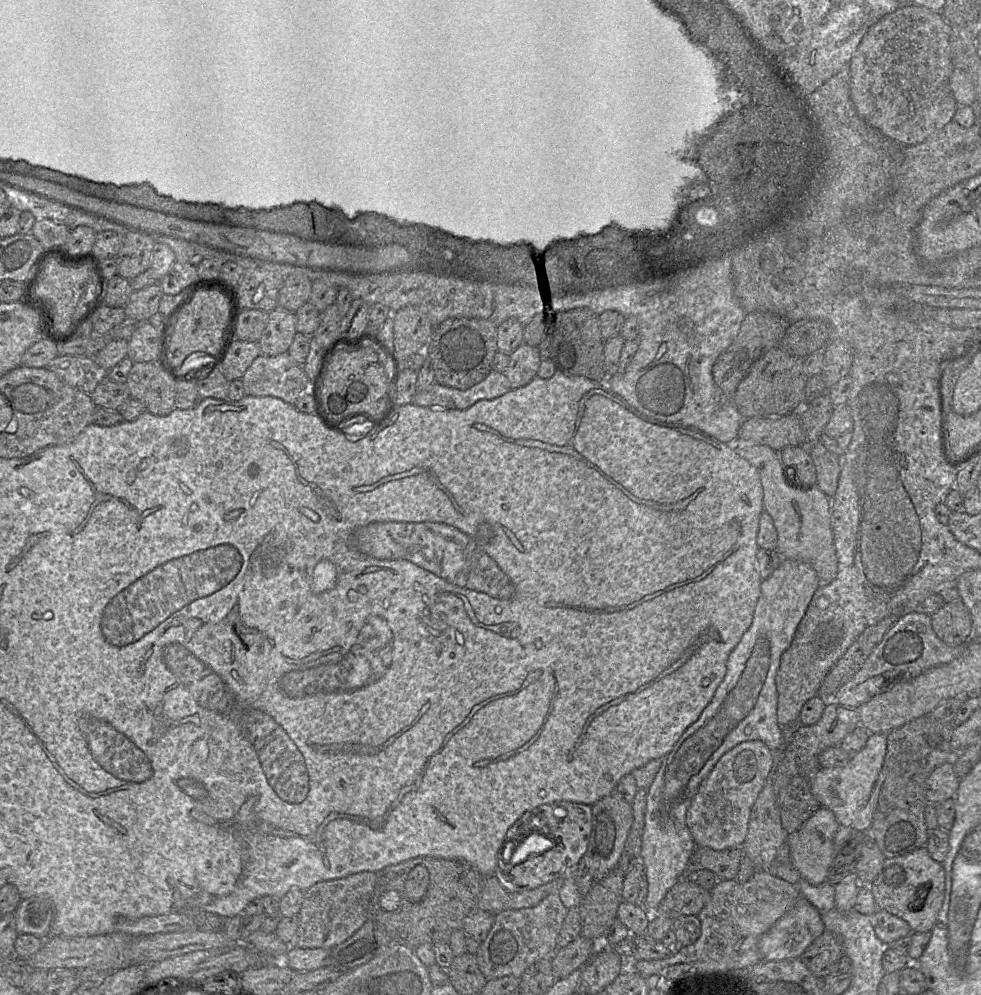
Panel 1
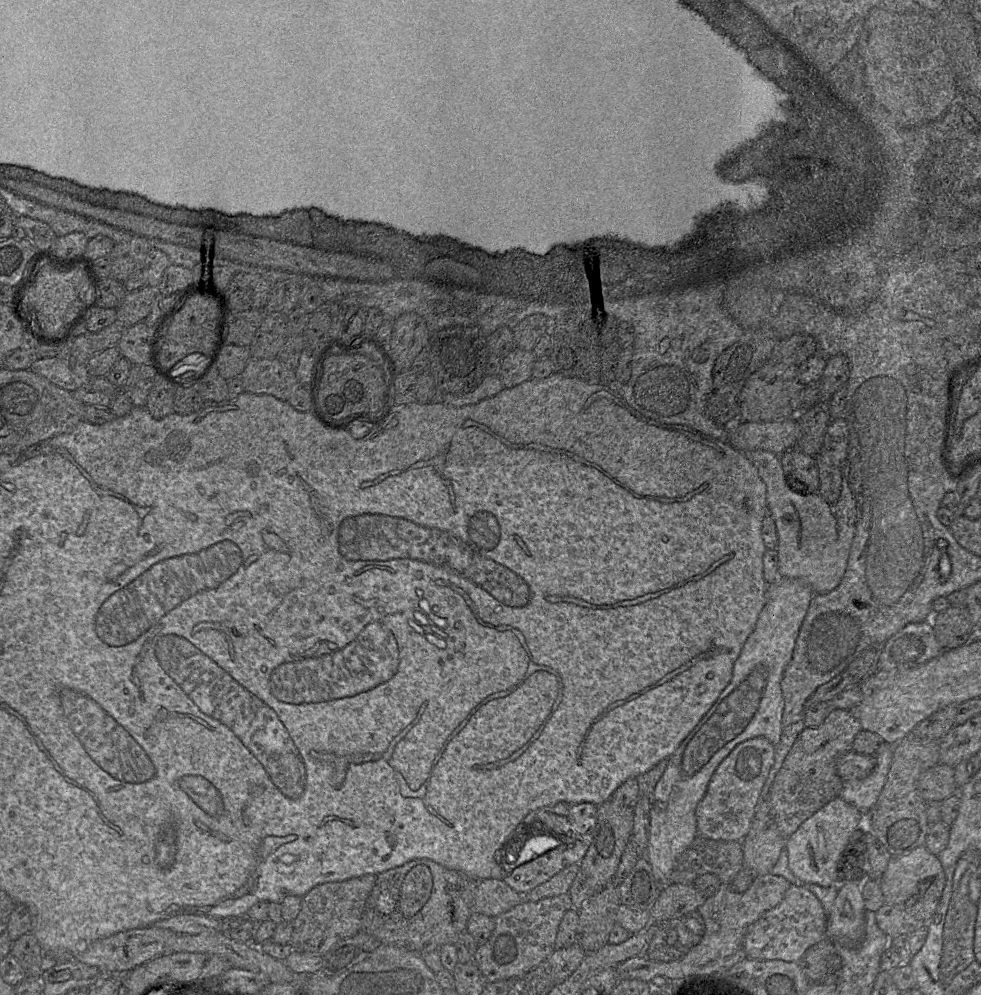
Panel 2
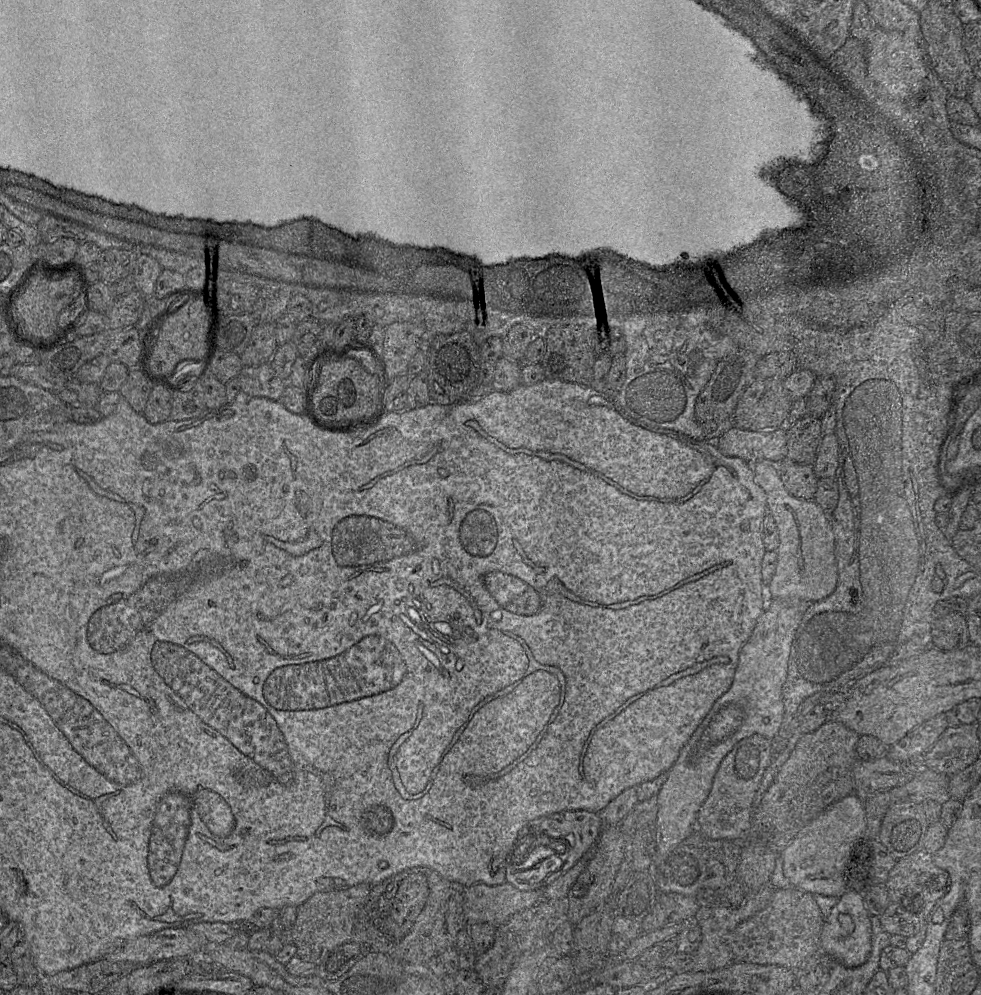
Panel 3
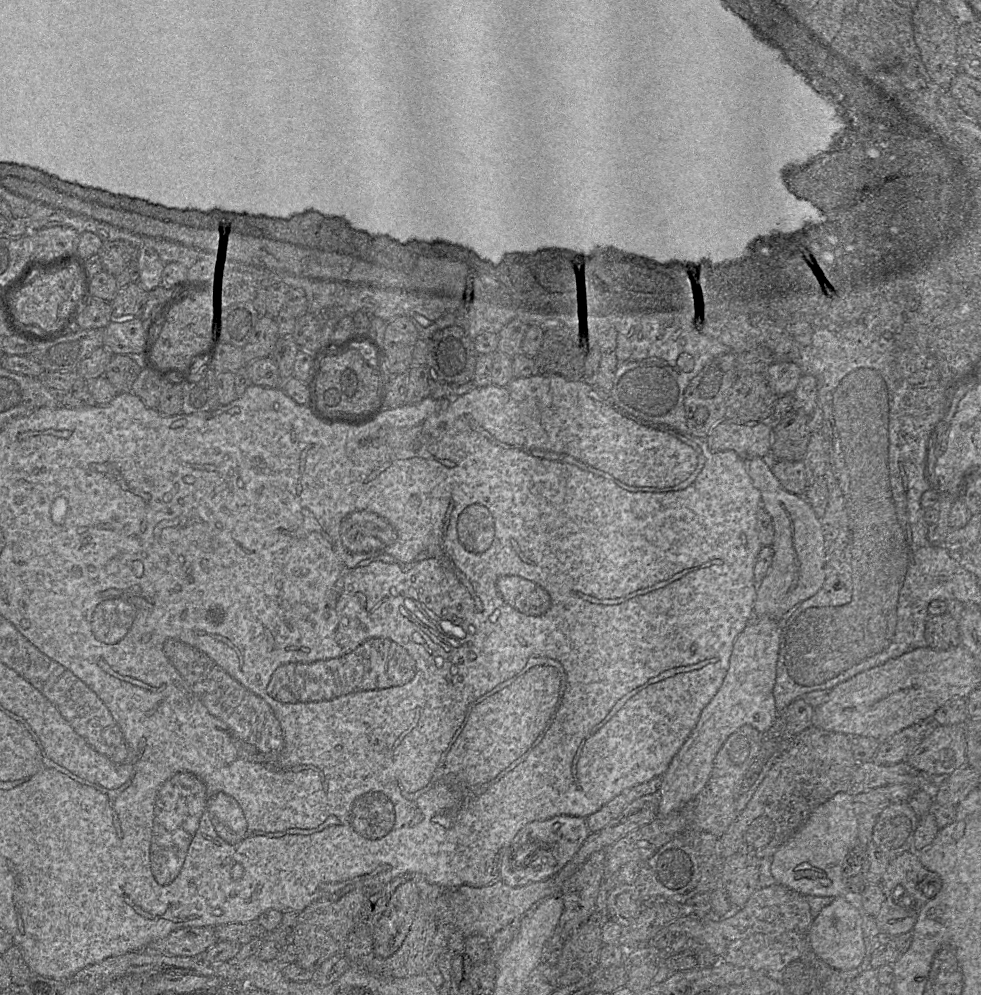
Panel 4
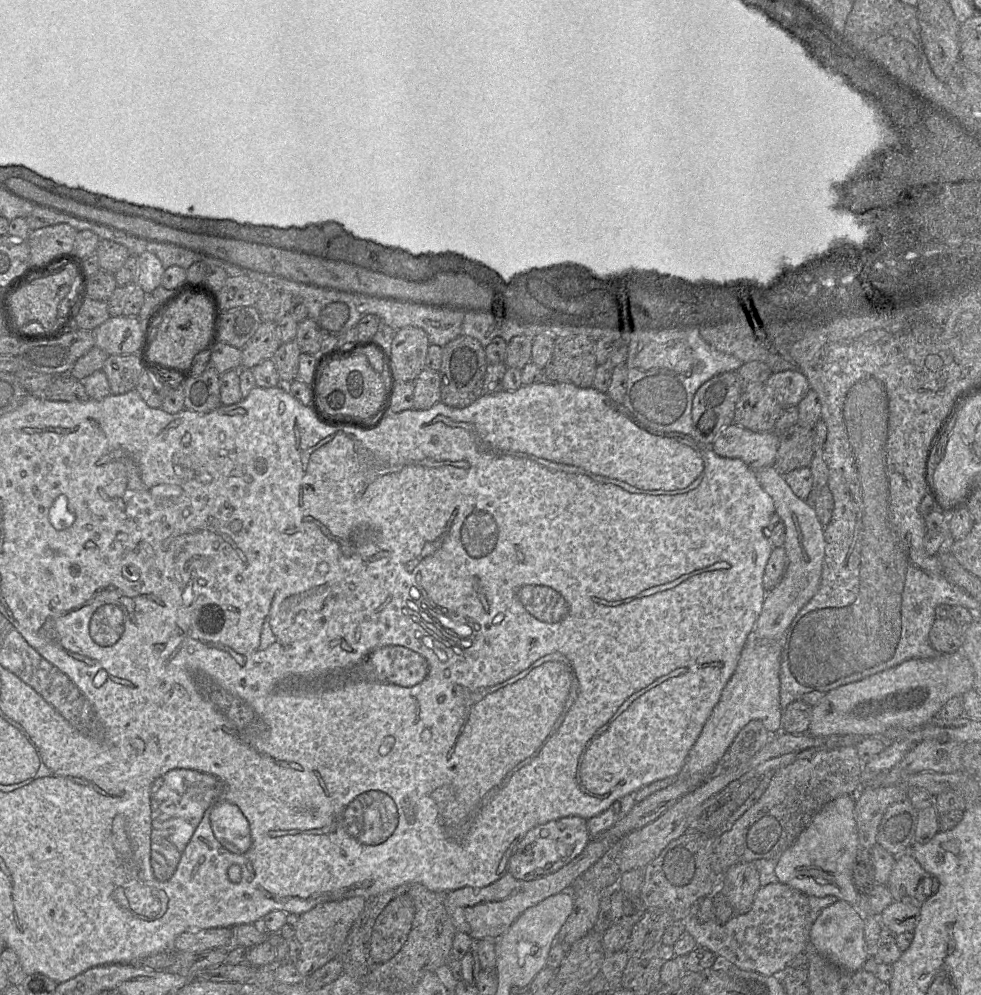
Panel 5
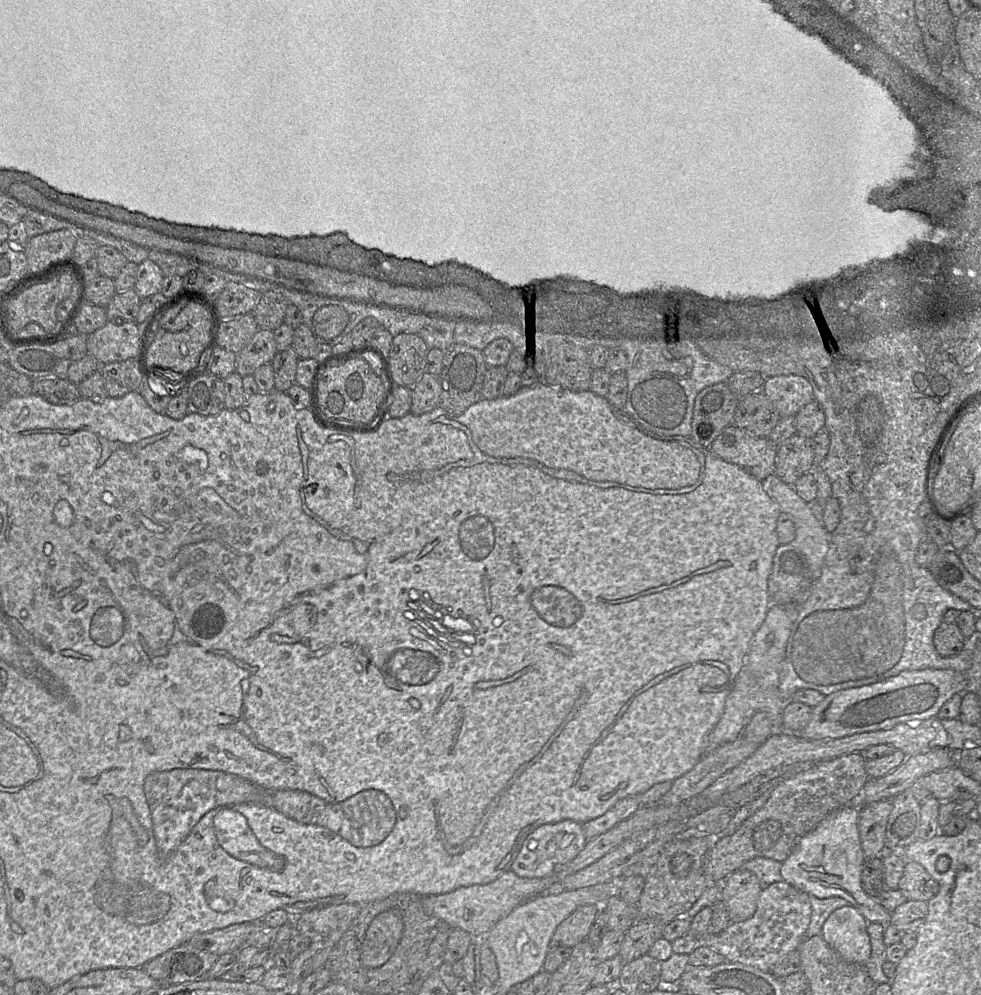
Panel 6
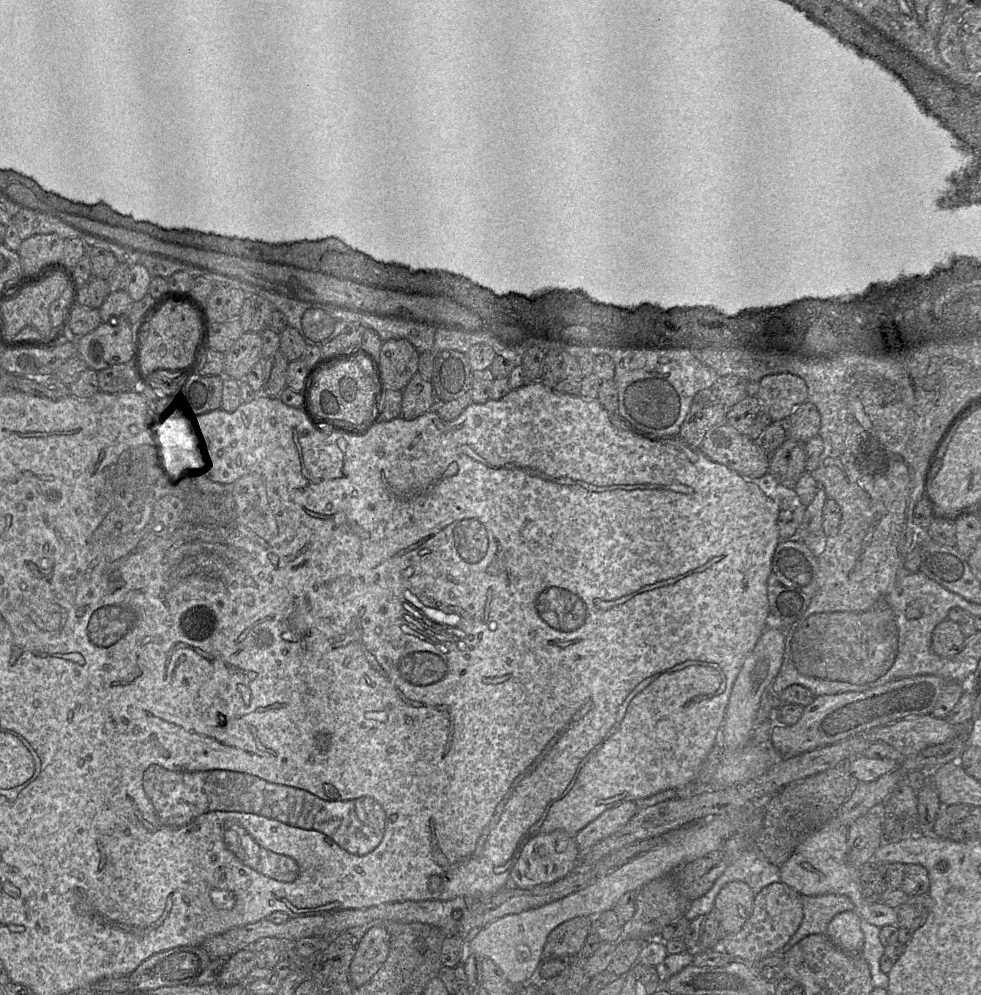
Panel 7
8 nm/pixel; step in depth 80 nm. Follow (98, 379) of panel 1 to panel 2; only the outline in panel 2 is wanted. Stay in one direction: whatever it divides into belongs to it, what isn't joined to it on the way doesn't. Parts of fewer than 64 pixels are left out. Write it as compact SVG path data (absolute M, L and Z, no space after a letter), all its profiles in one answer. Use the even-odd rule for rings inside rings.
M57 357L36 359L30 370L70 392L82 387L92 378L97 378L89 375L87 363L85 366L70 366Z

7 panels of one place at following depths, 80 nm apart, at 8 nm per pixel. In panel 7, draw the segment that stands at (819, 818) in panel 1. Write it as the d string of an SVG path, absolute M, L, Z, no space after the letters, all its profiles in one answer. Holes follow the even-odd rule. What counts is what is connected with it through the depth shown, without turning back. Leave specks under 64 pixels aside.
M835 817L831 818L819 830L806 838L791 857L780 867L781 882L796 890L801 896L820 896L840 894L851 899L855 911L862 919L880 928L897 925L897 909L881 902L869 902L863 894L860 870L852 866L847 859L847 838L849 827Z

